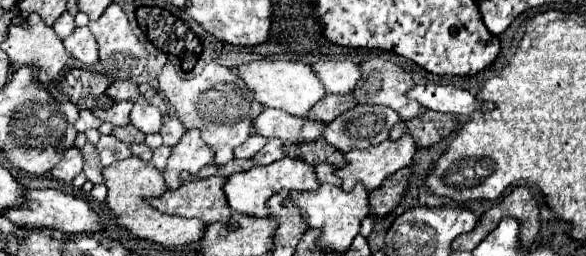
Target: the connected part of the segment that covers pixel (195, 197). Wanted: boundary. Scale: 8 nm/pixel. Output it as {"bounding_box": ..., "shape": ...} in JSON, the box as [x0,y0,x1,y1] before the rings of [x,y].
{"bounding_box":[146,178,232,224],"shape":[[[190,178],[180,184],[176,190],[166,190],[158,198],[148,198],[146,202],[168,216],[182,218],[198,218],[206,224],[210,222],[226,222],[232,212],[226,204],[224,196],[224,178]]]}

